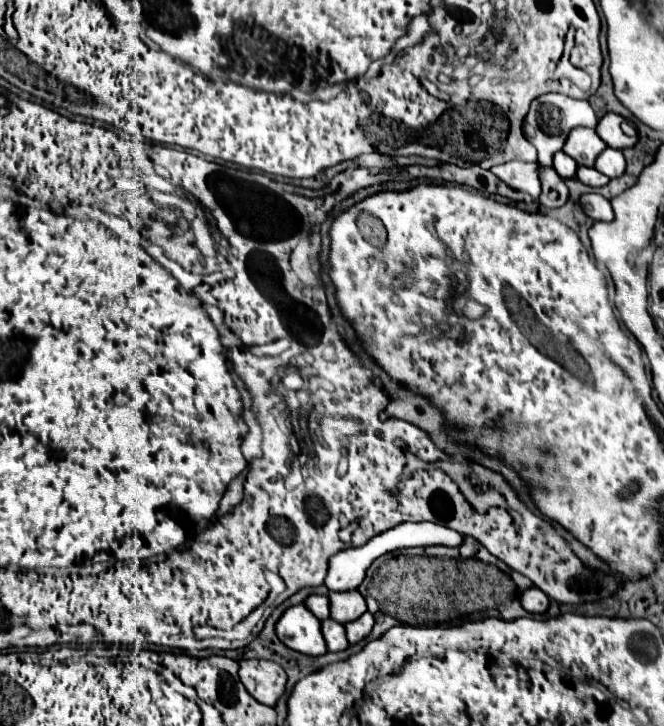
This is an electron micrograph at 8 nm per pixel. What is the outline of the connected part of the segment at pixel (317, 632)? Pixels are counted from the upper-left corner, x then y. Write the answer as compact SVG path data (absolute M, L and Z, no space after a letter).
M289 607L277 621L277 637L289 647L305 655L327 653L325 639L321 635L321 621L305 607Z

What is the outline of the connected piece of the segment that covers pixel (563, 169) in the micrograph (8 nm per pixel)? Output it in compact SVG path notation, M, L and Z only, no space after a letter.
M559 151L559 153L555 155L555 159L553 159L553 167L555 167L555 171L559 173L561 179L571 179L571 177L575 175L575 171L577 171L577 163L575 163L575 159L571 159L569 155L565 155L563 151Z

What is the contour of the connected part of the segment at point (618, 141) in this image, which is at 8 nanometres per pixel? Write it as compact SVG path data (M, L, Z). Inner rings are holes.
M607 113L599 125L597 125L597 135L613 149L627 149L637 143L637 137L627 137L621 131L621 121L623 117L617 113Z

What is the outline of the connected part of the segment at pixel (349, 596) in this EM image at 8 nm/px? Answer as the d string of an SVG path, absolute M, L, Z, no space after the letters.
M359 591L329 593L329 601L331 601L331 617L339 623L349 623L367 611L365 599Z

